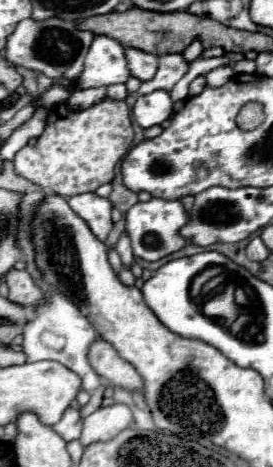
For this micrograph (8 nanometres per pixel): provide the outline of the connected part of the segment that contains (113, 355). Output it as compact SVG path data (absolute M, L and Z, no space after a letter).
M103 339L93 341L87 359L89 365L95 369L95 373L103 377L107 383L111 383L113 387L123 387L127 391L135 391L143 387L135 367L125 359L121 359L111 343L105 343Z

